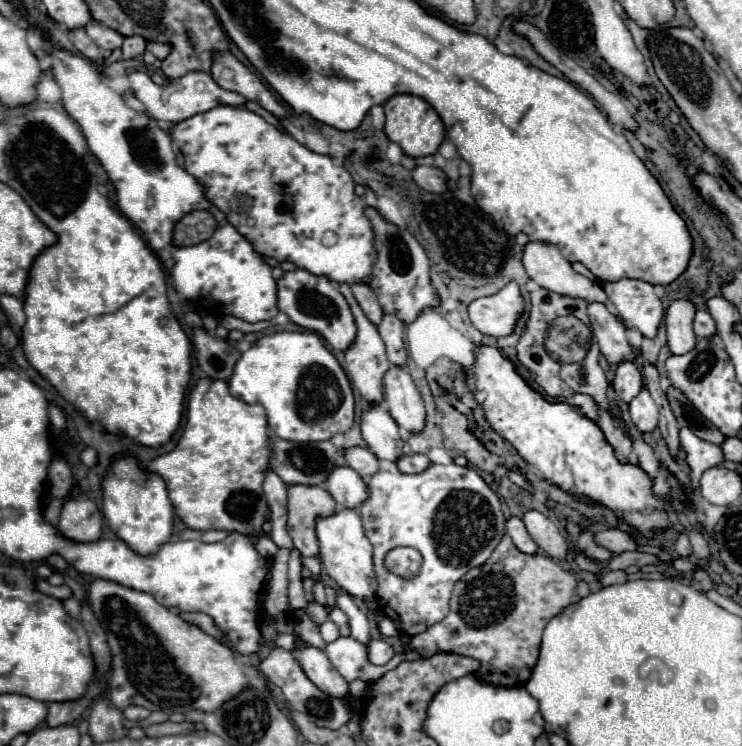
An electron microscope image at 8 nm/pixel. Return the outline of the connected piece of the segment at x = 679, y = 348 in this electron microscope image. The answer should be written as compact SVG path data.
M675 300L671 302L665 318L667 326L667 346L671 354L687 354L695 348L695 332L693 332L693 316L695 306L689 300Z

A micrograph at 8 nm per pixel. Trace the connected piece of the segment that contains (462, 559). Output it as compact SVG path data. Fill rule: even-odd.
M431 464L423 474L377 472L369 480L369 498L357 508L357 514L361 516L365 534L373 544L373 564L379 580L377 600L381 602L383 612L395 622L399 632L409 636L425 632L429 626L447 616L455 582L461 580L461 576L471 568L481 566L505 534L505 514L501 510L499 496L483 482L483 478L473 468L461 468L457 464ZM395 546L413 546L423 556L421 572L411 582L387 572L387 568L383 566L385 554Z

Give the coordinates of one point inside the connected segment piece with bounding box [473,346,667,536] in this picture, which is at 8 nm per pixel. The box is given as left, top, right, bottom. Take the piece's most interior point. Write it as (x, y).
(569, 450)

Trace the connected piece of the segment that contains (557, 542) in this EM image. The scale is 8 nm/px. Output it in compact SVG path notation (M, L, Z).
M531 510L523 516L523 522L535 540L535 544L551 558L555 560L565 560L567 556L567 540L559 532L559 528L541 512Z

